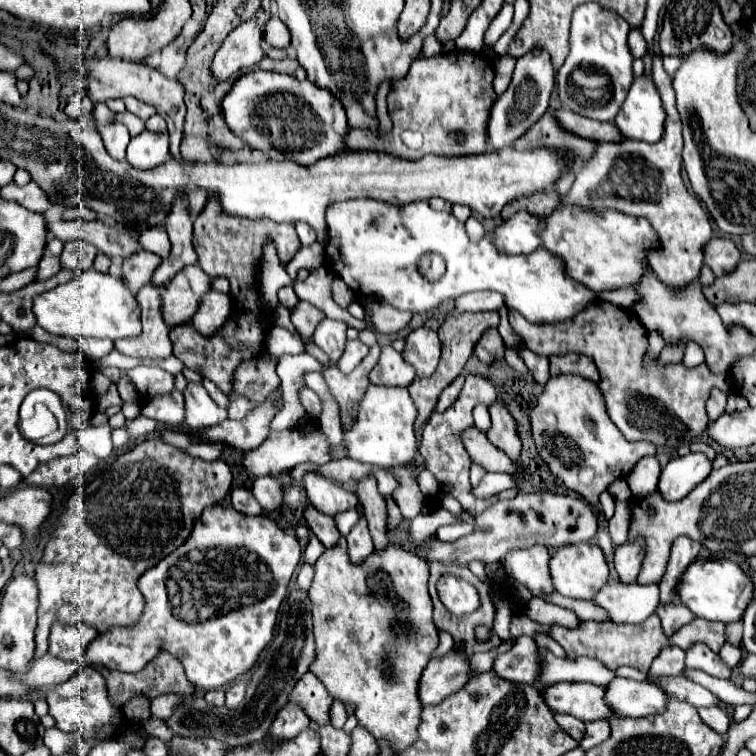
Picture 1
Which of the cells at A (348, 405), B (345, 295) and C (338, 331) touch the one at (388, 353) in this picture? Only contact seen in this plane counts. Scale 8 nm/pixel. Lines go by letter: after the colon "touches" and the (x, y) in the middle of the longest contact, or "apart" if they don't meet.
A: touches (372, 368)
B: apart
C: apart

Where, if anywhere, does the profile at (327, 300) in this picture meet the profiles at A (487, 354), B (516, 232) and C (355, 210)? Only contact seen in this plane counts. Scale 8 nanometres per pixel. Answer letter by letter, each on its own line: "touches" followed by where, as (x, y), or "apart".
A: apart
B: apart
C: touches (331, 269)

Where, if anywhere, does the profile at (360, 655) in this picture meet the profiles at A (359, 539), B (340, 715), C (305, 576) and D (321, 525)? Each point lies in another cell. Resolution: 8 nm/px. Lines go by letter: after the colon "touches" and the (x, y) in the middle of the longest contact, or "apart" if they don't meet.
A: touches (347, 555)
B: touches (339, 700)
C: touches (312, 578)
D: touches (334, 546)

